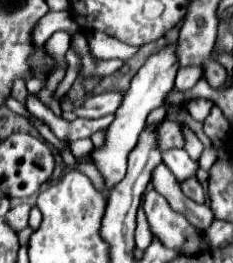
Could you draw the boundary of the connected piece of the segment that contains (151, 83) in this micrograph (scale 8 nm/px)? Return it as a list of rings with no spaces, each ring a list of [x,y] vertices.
[[[176,43],[168,45],[164,49],[160,49],[158,53],[150,55],[148,61],[138,69],[138,73],[132,79],[132,85],[120,105],[120,109],[116,111],[116,119],[114,123],[106,129],[106,143],[94,151],[94,161],[96,167],[100,169],[100,173],[106,179],[106,187],[112,189],[116,187],[116,183],[120,183],[126,175],[126,163],[128,163],[128,153],[132,151],[132,147],[138,141],[140,131],[146,127],[146,117],[152,109],[164,105],[164,97],[168,95],[168,91],[174,87],[174,77],[178,71],[180,63],[176,59]]]

